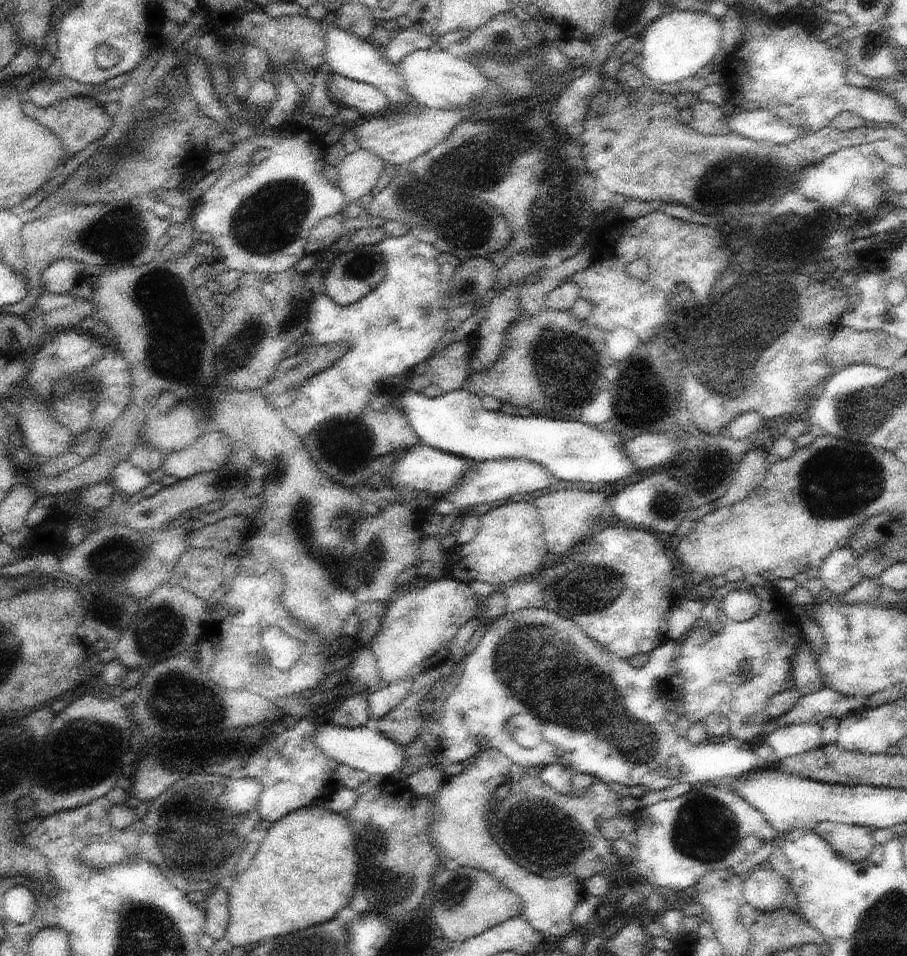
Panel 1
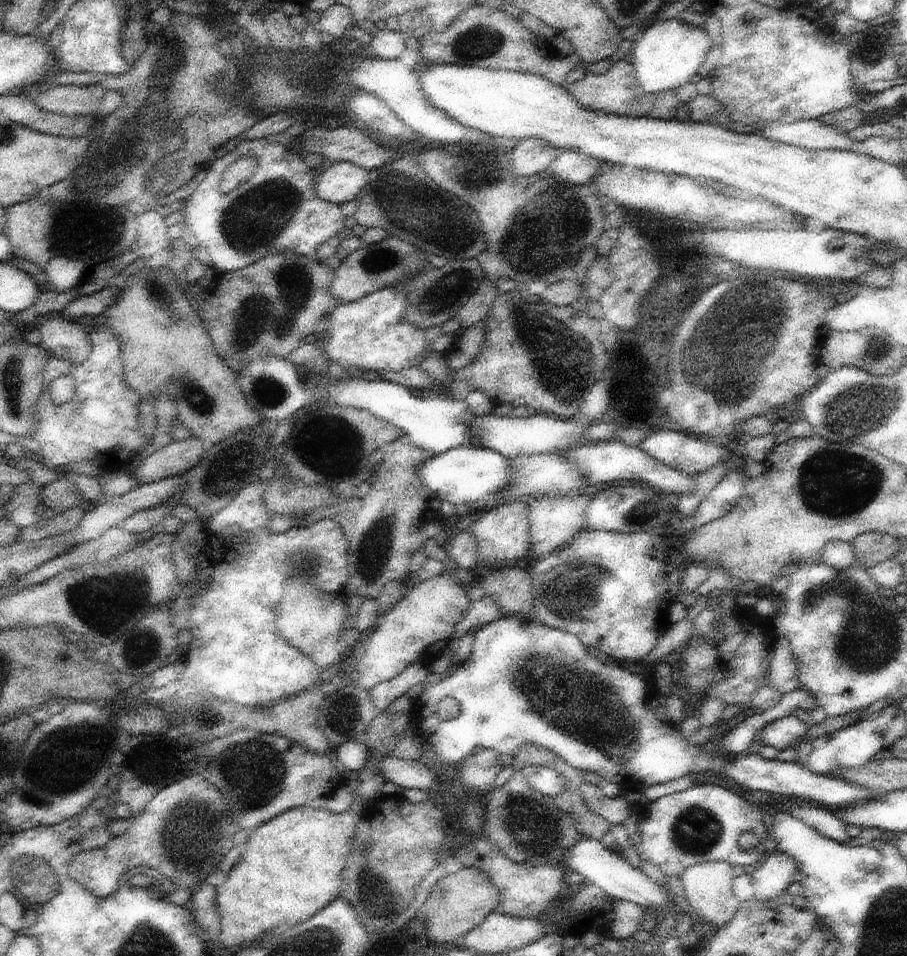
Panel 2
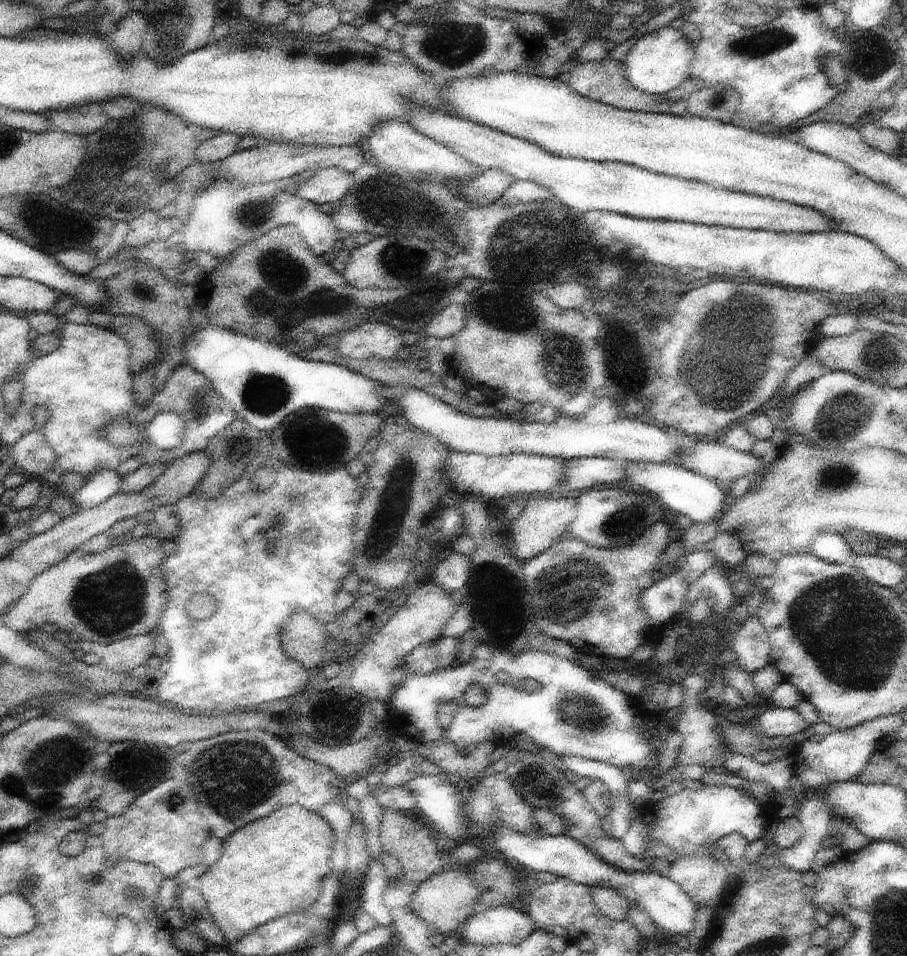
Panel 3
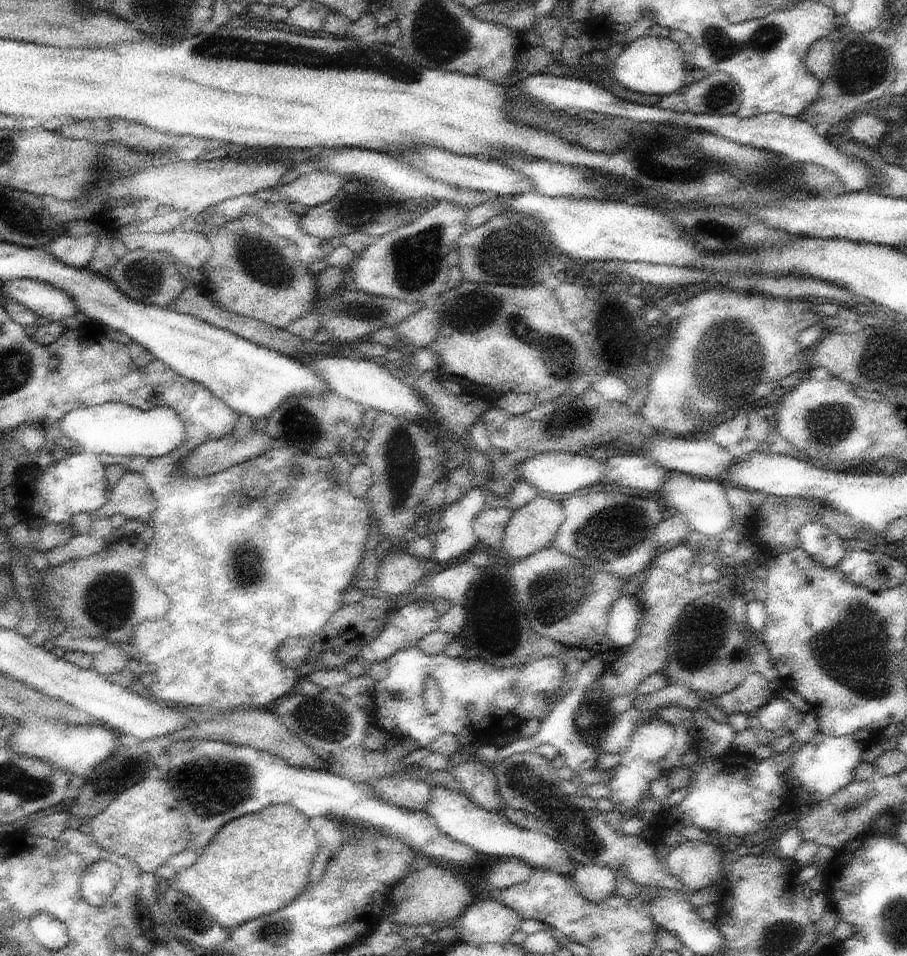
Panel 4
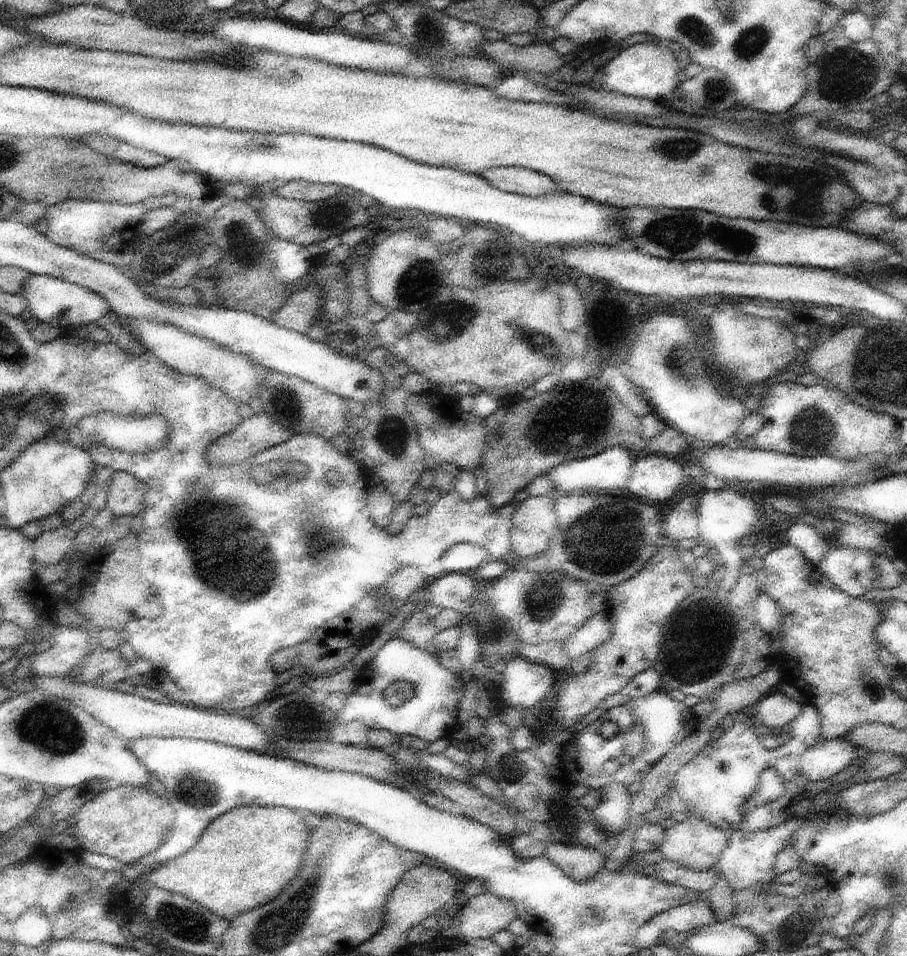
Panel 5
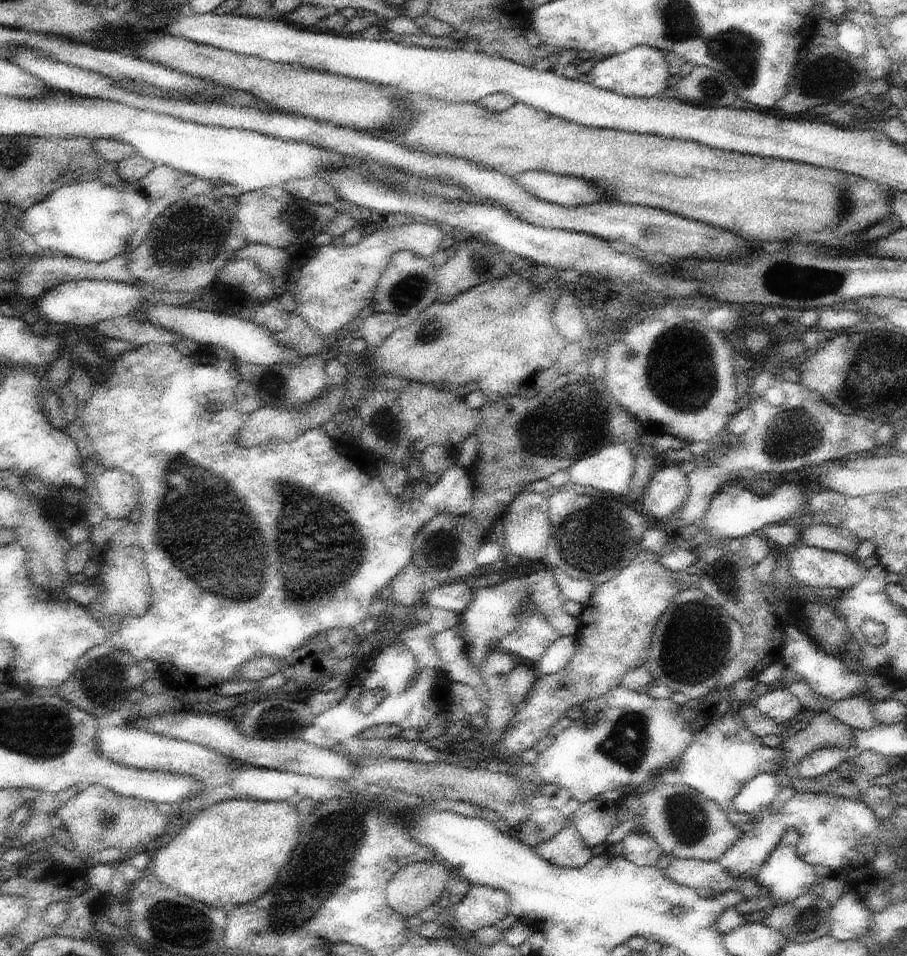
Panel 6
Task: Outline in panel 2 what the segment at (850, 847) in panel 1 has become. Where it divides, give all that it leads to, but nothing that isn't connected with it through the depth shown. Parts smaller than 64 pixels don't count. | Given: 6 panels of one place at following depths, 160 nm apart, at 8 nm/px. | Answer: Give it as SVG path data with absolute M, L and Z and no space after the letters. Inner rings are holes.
M785 802L784 806L790 809L790 814L794 818L804 821L825 837L843 845L850 842L852 835L846 828L846 824L830 811L818 807L799 807L798 805L790 805L788 802Z

